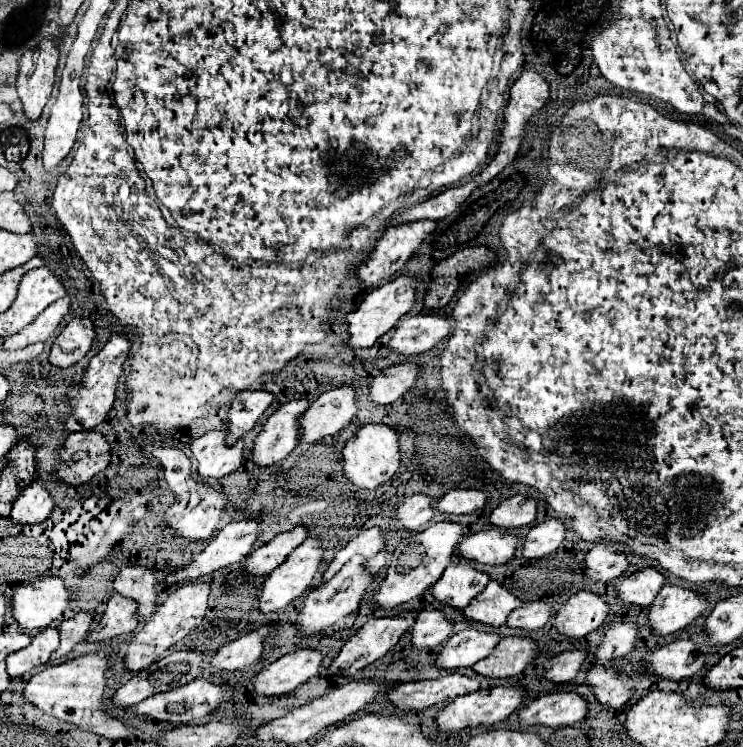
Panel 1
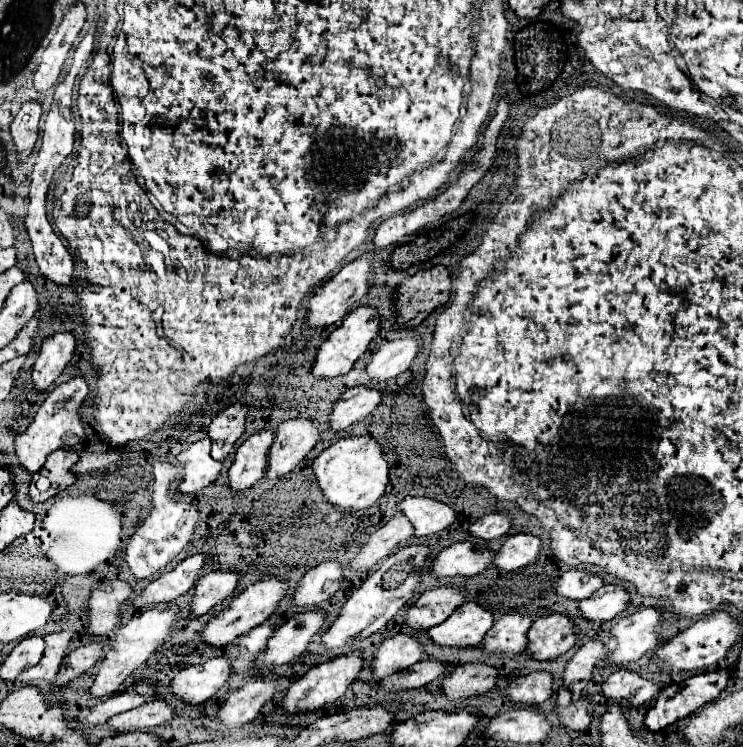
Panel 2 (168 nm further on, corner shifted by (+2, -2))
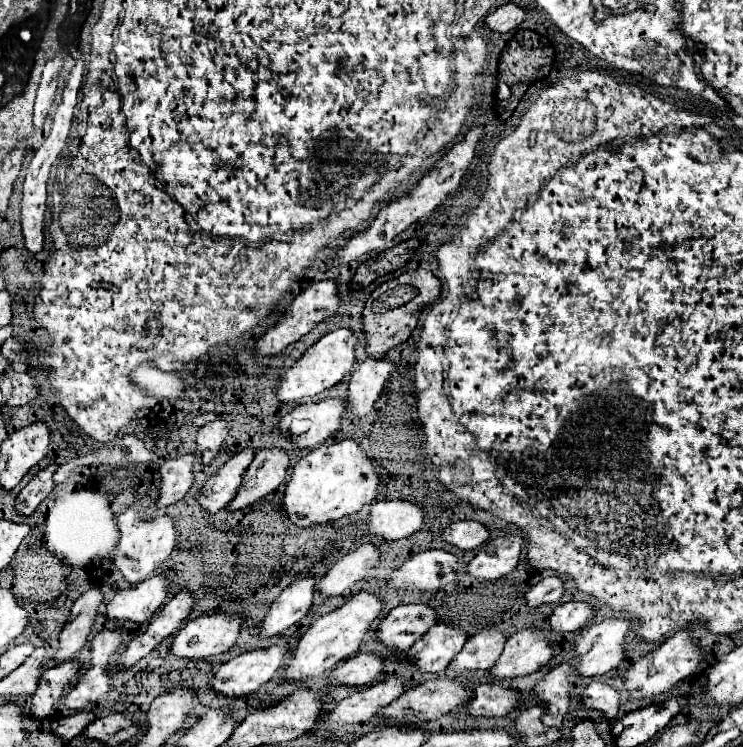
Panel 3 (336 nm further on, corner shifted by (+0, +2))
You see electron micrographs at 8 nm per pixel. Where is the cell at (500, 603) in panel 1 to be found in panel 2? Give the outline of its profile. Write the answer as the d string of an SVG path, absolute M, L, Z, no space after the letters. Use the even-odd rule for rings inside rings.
M468 602L468 604L462 604L460 608L456 608L446 622L430 628L426 634L438 646L466 650L466 648L478 646L482 642L482 638L490 630L492 622L494 622L492 612L480 608L474 602Z

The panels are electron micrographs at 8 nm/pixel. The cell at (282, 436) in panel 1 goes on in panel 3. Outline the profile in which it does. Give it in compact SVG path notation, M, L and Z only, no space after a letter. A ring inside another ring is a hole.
M244 448L236 452L224 464L224 468L204 484L204 492L198 498L200 506L204 506L210 512L218 512L220 508L228 506L232 496L236 496L236 488L240 488L242 474L248 470L248 464L252 464L254 454L254 448Z

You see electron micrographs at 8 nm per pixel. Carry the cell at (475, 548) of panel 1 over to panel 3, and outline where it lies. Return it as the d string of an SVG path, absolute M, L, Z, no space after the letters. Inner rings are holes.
M426 550L390 574L388 586L398 590L436 590L456 580L460 558L446 550Z

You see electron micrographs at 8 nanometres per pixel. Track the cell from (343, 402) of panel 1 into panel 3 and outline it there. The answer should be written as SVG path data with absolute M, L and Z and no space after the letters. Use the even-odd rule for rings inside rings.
M280 448L258 450L254 462L244 472L244 480L236 498L228 504L228 508L230 510L246 508L264 498L266 494L274 492L284 482L288 468L290 468L288 452Z

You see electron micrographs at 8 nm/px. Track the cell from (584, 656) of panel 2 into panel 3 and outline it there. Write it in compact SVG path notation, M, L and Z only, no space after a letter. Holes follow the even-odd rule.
M564 662L554 670L550 670L546 678L538 682L534 688L538 700L548 704L548 712L542 718L544 724L548 726L560 726L564 722L564 716L570 706L570 694L568 694L572 686L570 674L572 674L572 664Z

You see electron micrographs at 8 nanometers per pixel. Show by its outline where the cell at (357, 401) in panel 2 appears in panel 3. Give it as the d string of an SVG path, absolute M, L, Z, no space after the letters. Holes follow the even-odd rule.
M326 398L296 406L280 420L280 430L288 430L298 448L316 448L328 442L342 426L342 412L348 408L348 398Z

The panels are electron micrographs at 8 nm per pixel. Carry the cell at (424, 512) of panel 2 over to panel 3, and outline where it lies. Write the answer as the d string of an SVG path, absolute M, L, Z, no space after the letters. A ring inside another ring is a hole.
M378 500L370 506L368 530L388 542L406 538L422 530L426 510L406 500Z

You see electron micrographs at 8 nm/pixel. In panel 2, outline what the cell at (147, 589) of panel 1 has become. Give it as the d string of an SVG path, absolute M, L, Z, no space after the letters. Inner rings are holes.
M112 580L90 594L88 600L88 626L82 634L108 636L120 624L120 608L130 598L132 588L128 582Z

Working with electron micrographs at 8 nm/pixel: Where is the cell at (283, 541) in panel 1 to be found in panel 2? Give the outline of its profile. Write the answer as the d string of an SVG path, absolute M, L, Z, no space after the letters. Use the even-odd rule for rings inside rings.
M218 570L198 578L194 584L194 598L190 602L188 618L198 618L206 614L210 608L214 608L216 604L224 602L228 596L234 594L236 584L238 584L238 572Z

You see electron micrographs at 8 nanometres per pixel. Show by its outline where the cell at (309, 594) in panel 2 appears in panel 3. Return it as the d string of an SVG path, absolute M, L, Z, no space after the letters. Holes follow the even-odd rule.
M306 576L302 580L296 580L288 588L284 588L282 594L272 602L272 606L264 618L262 636L282 634L292 624L300 622L306 616L306 610L310 610L310 606L312 606L316 582L318 582L318 578Z

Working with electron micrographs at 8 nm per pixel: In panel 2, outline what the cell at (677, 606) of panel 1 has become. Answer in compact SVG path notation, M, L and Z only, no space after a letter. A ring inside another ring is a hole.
M642 608L626 618L616 620L608 634L616 640L616 648L608 654L608 664L630 664L640 660L646 652L654 652L660 646L658 624L662 614L656 608Z

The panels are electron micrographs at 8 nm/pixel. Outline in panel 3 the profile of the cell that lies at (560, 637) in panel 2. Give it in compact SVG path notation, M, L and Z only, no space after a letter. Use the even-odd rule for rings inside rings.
M524 628L506 640L504 652L490 672L496 678L526 676L546 666L552 658L554 644L544 638L544 630Z

